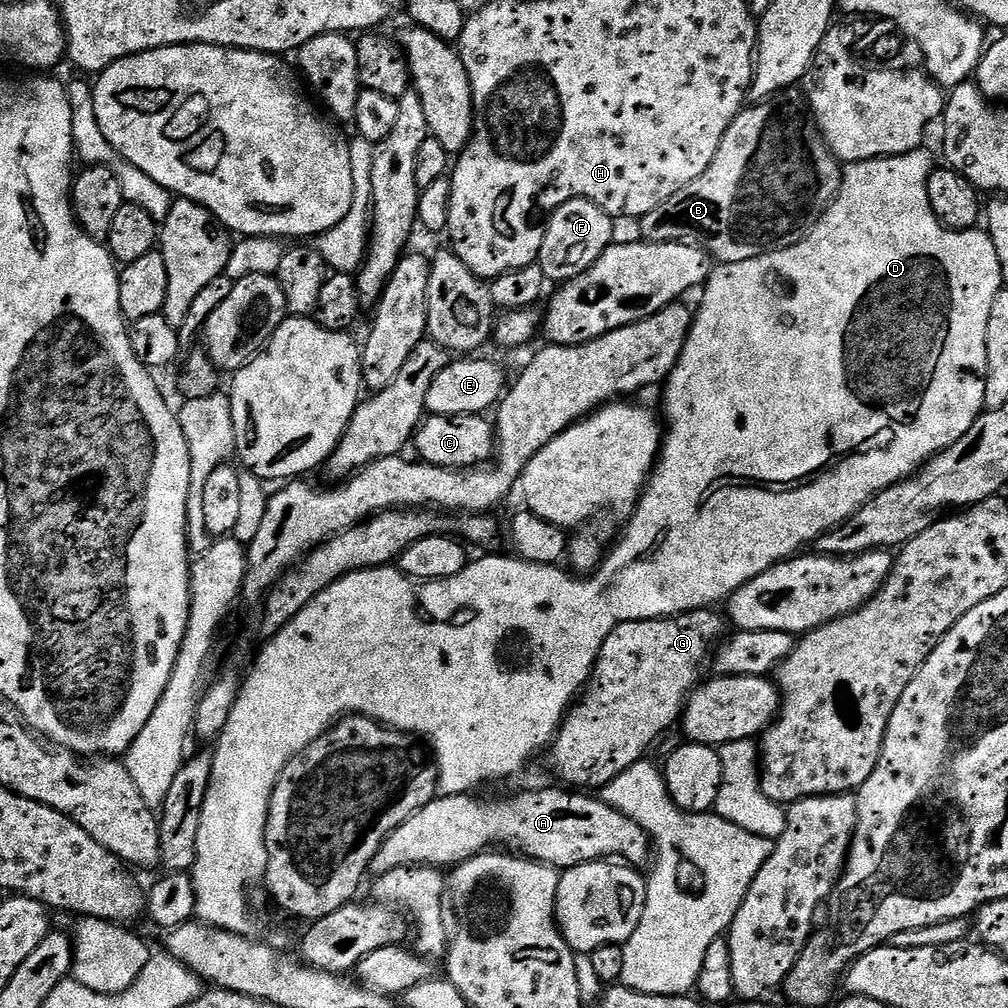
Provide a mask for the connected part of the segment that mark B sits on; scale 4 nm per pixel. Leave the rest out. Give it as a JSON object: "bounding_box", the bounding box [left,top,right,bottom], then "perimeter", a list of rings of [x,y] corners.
{"bounding_box":[639,87,841,264],"perimeter":[[[799,87],[783,88],[782,91],[774,93],[767,100],[753,103],[751,106],[741,108],[740,113],[734,118],[734,122],[730,122],[730,126],[718,146],[718,154],[714,154],[714,162],[710,162],[710,166],[706,166],[706,170],[702,170],[702,174],[698,174],[698,178],[694,178],[694,182],[690,182],[690,186],[682,186],[682,190],[678,190],[678,194],[670,194],[670,198],[666,198],[666,202],[662,202],[662,206],[654,206],[654,210],[650,210],[650,214],[639,217],[640,232],[644,235],[641,237],[645,241],[693,244],[704,249],[713,261],[729,264],[730,262],[746,262],[746,258],[758,258],[767,252],[794,246],[798,242],[802,242],[802,238],[815,226],[818,218],[828,209],[833,198],[840,192],[841,161],[837,160],[836,155],[829,150],[828,143],[825,142],[824,136],[817,128],[816,121],[812,119],[807,99]]]}

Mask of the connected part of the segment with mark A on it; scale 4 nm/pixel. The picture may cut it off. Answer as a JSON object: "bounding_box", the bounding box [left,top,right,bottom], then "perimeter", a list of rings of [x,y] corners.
{"bounding_box":[370,787,654,878],"perimeter":[[[563,787],[560,788],[544,788],[541,792],[524,792],[521,796],[510,797],[509,800],[475,800],[475,795],[472,794],[465,794],[462,796],[437,795],[435,800],[431,800],[425,808],[415,812],[409,820],[402,822],[402,826],[398,826],[398,830],[394,830],[383,842],[381,842],[378,854],[374,854],[374,858],[372,859],[372,866],[370,869],[371,875],[377,878],[395,868],[410,868],[413,866],[445,866],[444,864],[448,864],[447,866],[455,866],[464,860],[474,858],[479,852],[489,851],[490,846],[499,846],[504,850],[515,850],[519,855],[527,856],[530,860],[541,860],[543,864],[549,864],[552,868],[557,870],[567,870],[570,868],[577,868],[583,864],[593,864],[596,860],[608,862],[613,858],[619,858],[623,863],[637,870],[644,870],[649,867],[654,852],[650,847],[648,835],[642,830],[642,826],[638,826],[638,822],[626,818],[626,814],[622,814],[619,808],[611,808],[602,798],[596,797],[595,800],[595,798],[592,797],[595,795],[585,794],[580,790],[565,790]]]}

